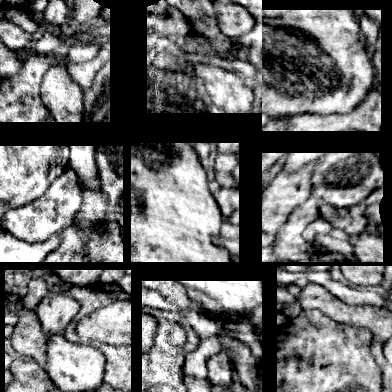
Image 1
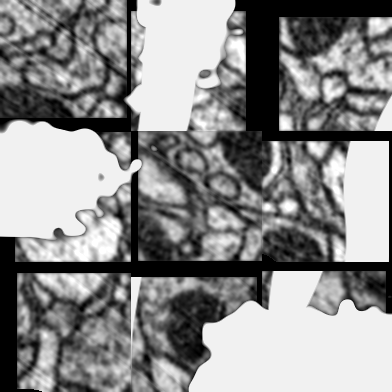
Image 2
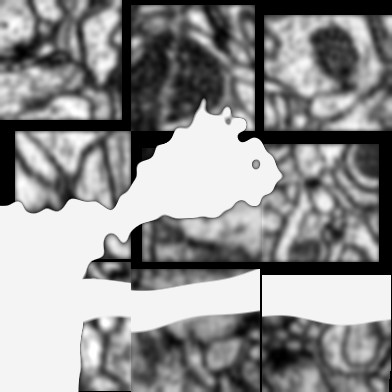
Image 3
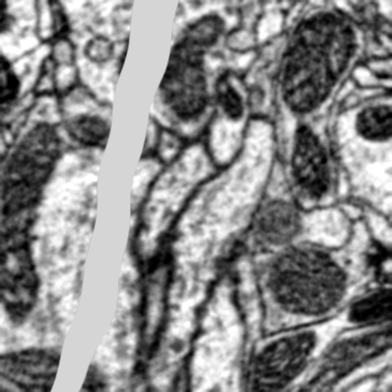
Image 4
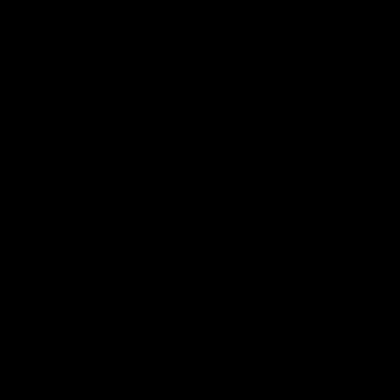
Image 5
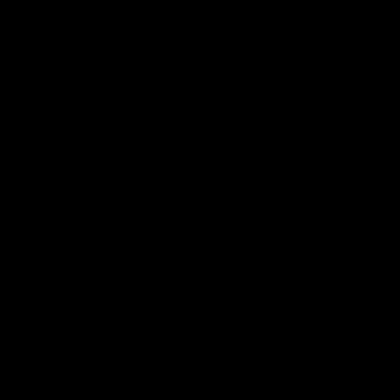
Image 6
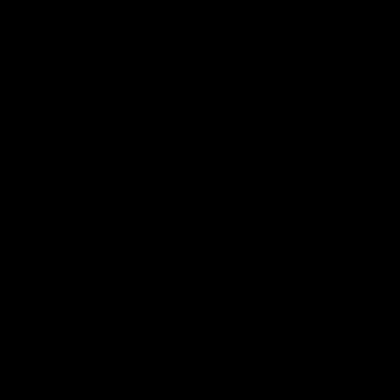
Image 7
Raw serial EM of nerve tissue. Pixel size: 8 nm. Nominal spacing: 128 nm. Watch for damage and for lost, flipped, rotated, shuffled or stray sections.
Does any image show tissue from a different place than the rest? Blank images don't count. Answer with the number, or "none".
4

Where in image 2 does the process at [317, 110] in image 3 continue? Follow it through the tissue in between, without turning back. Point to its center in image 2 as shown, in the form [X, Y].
[219, 251]

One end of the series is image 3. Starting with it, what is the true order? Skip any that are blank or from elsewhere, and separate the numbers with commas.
3, 1, 2

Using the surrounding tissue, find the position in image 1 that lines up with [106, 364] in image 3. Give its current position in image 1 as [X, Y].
[74, 338]

